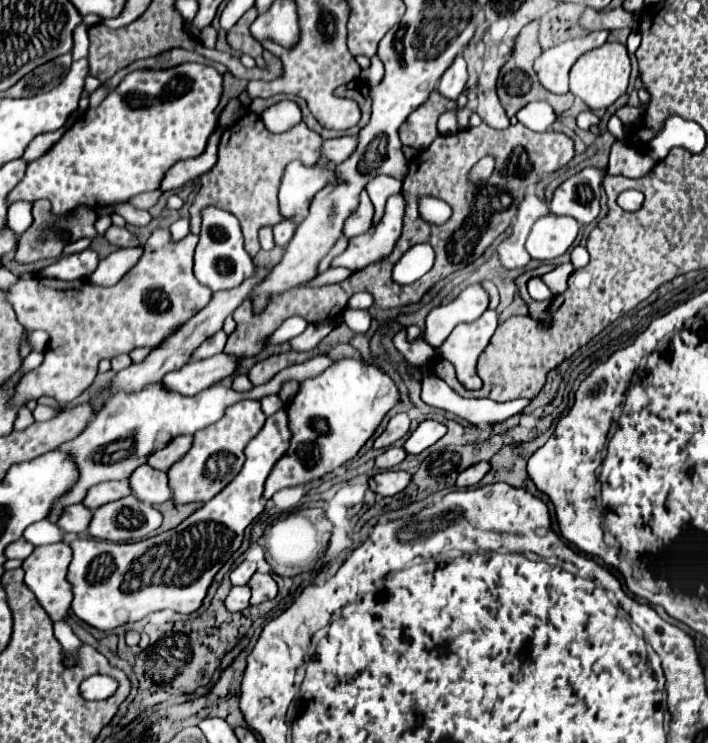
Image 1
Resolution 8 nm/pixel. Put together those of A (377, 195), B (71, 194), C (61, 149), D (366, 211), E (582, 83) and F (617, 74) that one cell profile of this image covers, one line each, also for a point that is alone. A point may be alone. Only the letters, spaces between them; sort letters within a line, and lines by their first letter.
A
B C
D
E F

